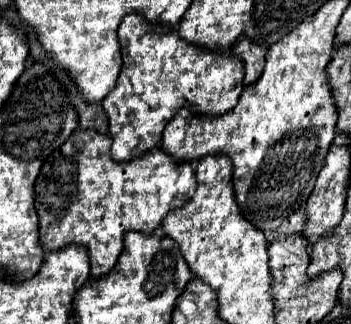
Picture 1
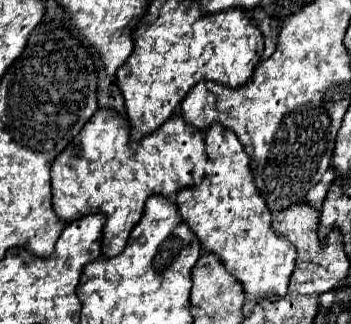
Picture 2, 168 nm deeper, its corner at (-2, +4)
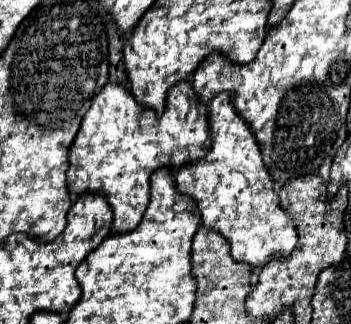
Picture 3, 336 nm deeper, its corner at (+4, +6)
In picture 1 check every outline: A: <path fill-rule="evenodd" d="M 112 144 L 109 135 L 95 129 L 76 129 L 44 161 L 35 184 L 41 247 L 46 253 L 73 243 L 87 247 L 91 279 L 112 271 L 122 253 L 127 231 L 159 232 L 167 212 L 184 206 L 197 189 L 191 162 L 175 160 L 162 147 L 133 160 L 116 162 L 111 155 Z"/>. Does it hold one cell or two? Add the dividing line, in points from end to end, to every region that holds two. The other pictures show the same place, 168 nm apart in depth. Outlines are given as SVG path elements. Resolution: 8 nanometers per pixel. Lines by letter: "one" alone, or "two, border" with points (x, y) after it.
A: one

